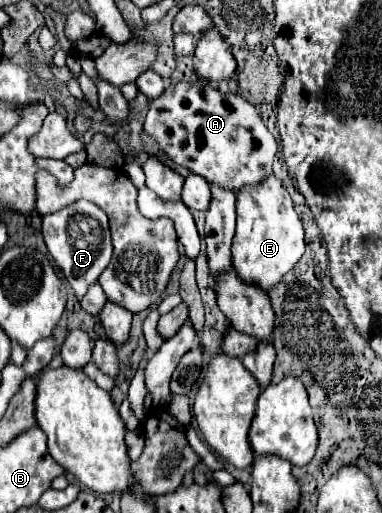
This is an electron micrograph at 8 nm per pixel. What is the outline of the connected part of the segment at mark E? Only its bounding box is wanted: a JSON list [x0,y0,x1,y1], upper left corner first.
[232,174,306,290]

